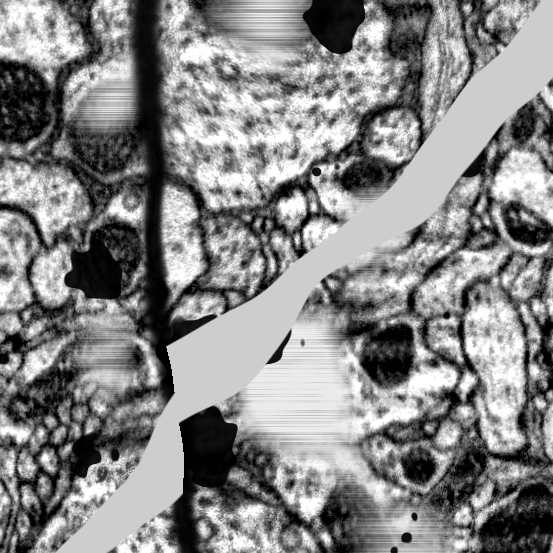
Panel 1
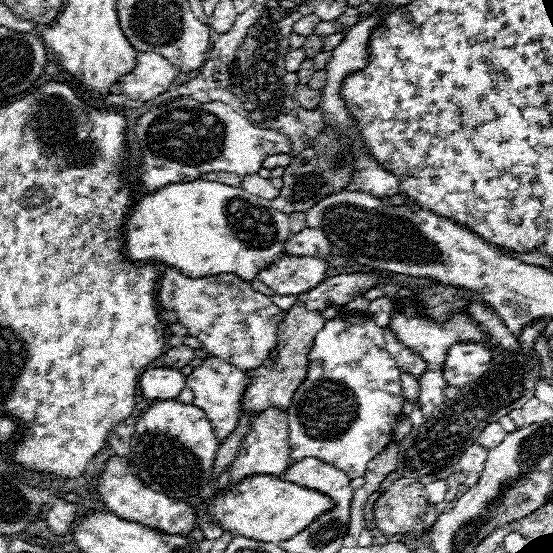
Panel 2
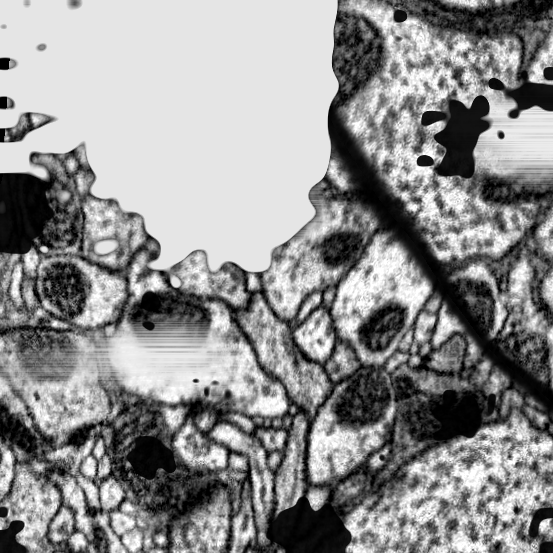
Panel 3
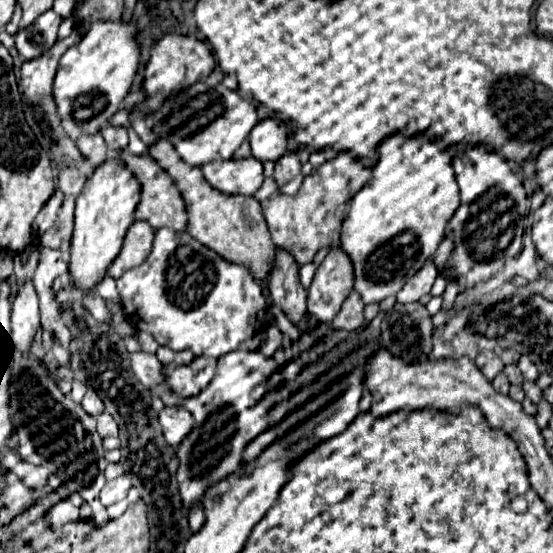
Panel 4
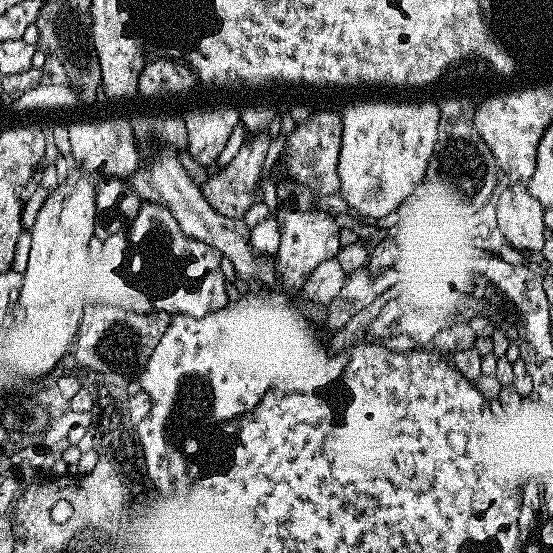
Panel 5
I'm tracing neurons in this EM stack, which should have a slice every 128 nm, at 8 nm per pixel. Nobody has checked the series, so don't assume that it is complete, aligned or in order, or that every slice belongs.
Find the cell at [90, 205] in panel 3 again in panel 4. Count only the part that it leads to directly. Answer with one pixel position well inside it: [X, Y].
[105, 212]

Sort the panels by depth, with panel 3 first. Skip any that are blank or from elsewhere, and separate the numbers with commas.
3, 2, 4, 1, 5

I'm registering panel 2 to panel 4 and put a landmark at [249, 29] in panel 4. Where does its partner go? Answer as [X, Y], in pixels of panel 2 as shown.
[71, 431]

